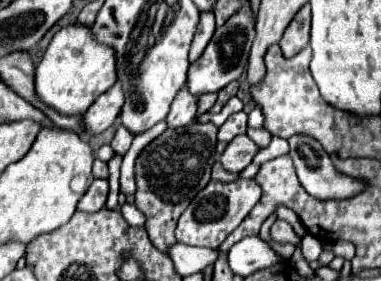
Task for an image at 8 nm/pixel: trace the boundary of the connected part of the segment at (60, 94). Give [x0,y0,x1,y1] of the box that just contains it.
[35,21,117,115]

